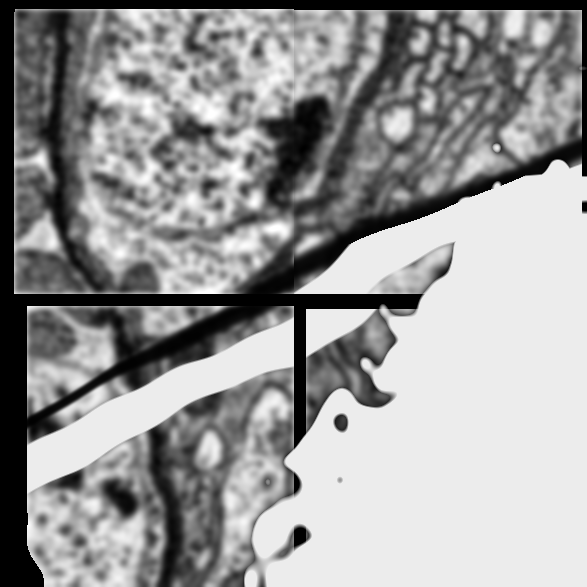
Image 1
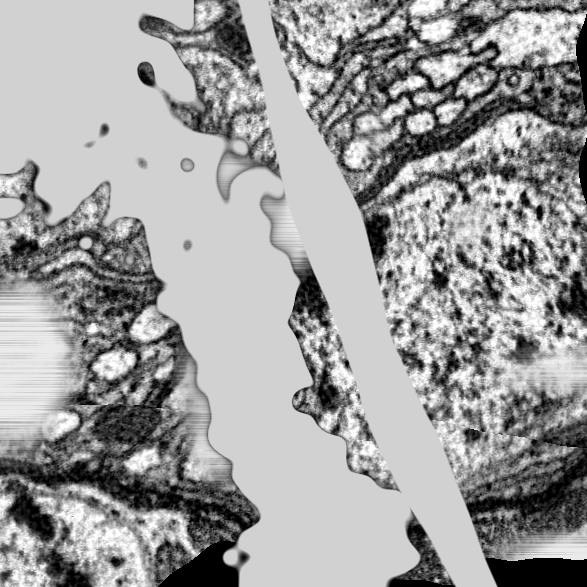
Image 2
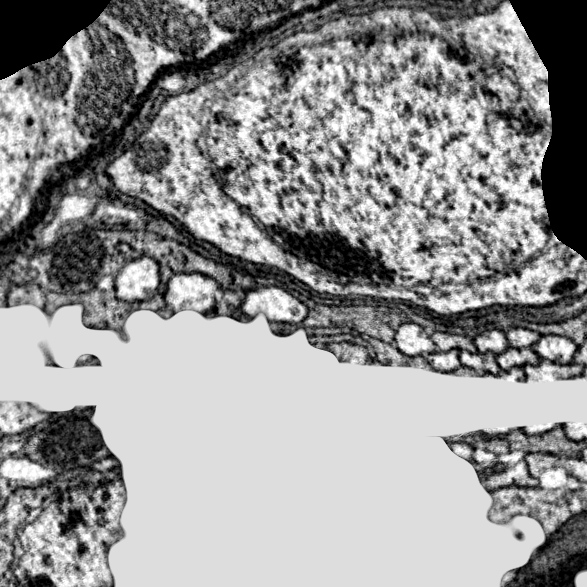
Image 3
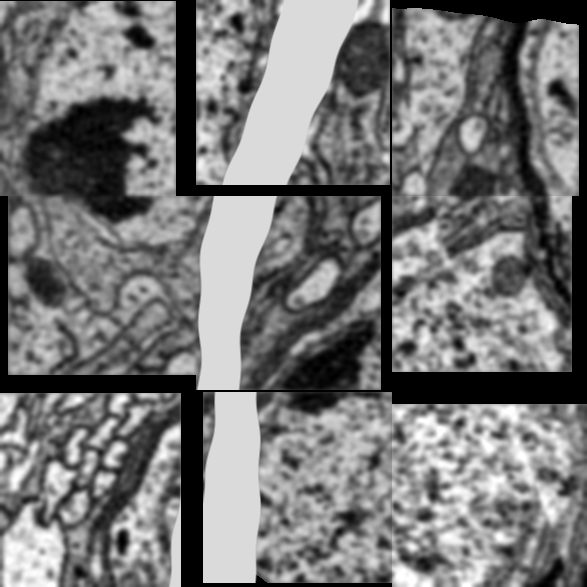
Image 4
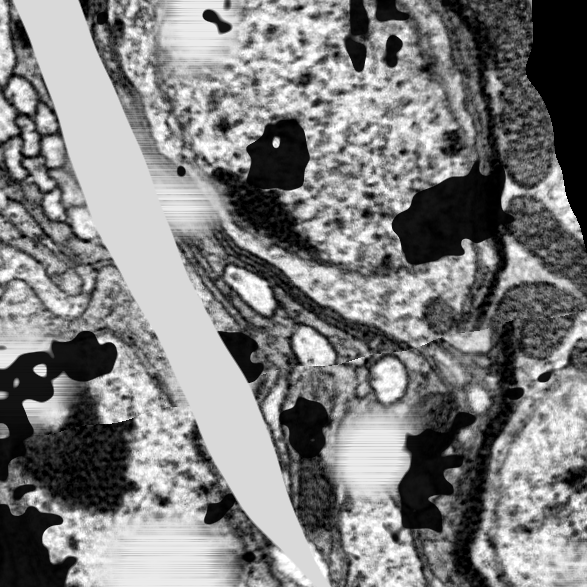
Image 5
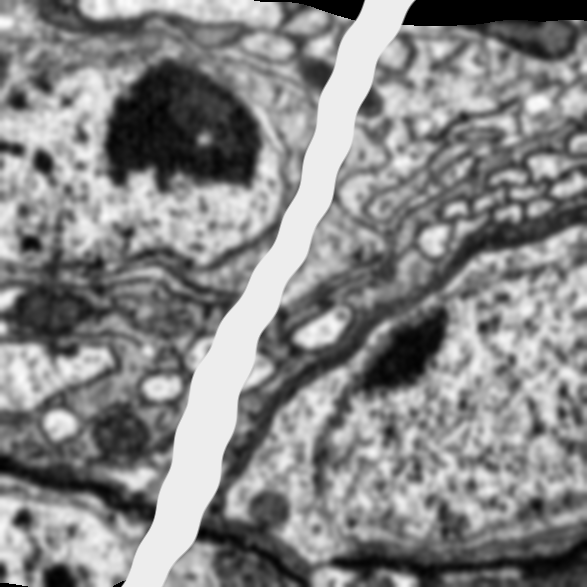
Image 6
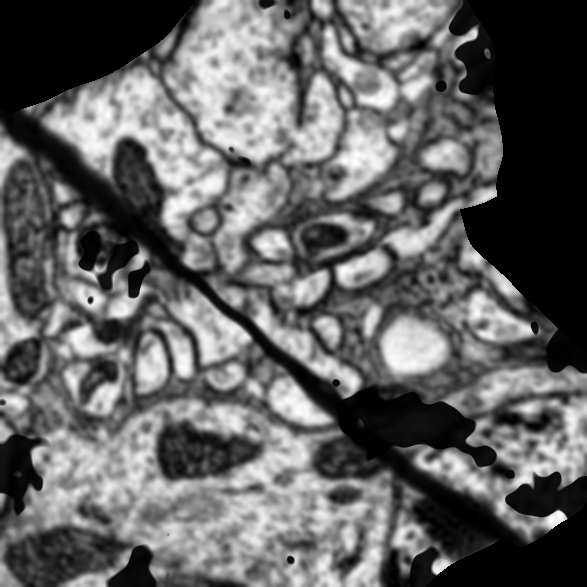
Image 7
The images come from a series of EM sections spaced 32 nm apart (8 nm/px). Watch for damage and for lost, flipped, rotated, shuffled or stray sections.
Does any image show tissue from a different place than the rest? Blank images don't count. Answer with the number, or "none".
7

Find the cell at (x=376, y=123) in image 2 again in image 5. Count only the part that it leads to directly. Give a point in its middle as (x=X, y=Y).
(x=53, y=206)

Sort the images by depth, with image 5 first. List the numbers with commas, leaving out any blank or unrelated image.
5, 3, 6, 4, 1, 2

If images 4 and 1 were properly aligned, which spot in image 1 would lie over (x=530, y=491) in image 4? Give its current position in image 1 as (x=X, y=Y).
(x=108, y=55)

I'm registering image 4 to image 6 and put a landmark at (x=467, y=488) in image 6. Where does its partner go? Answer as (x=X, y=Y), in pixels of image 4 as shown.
(x=500, y=450)

